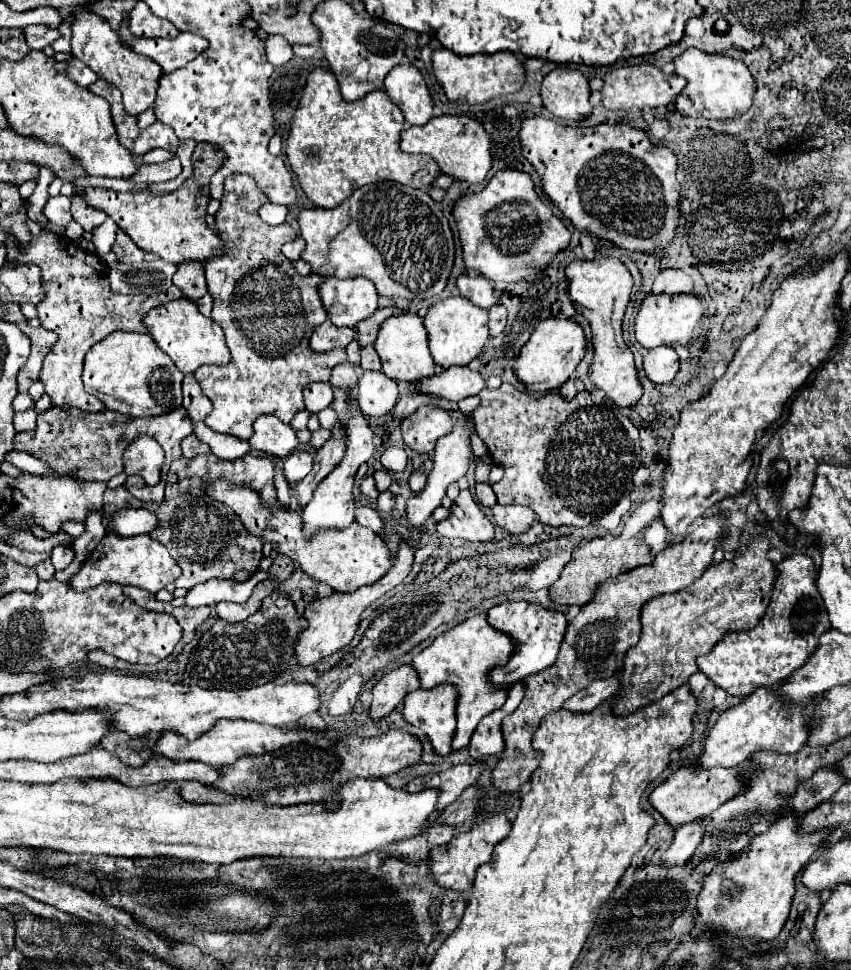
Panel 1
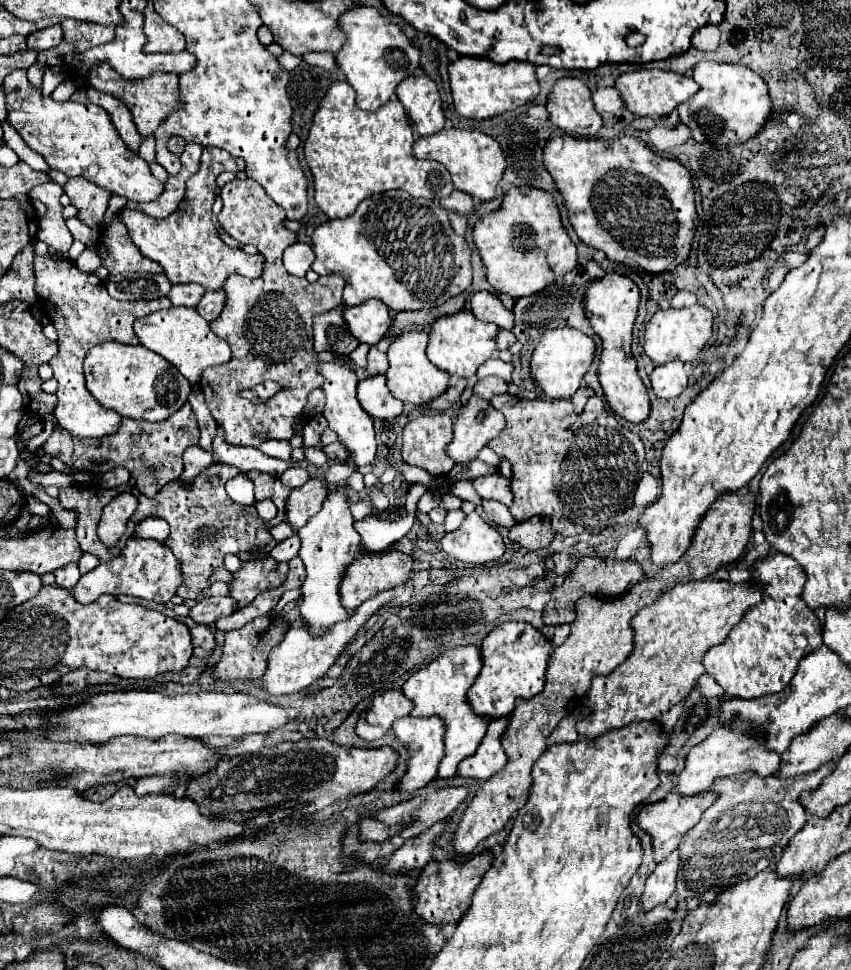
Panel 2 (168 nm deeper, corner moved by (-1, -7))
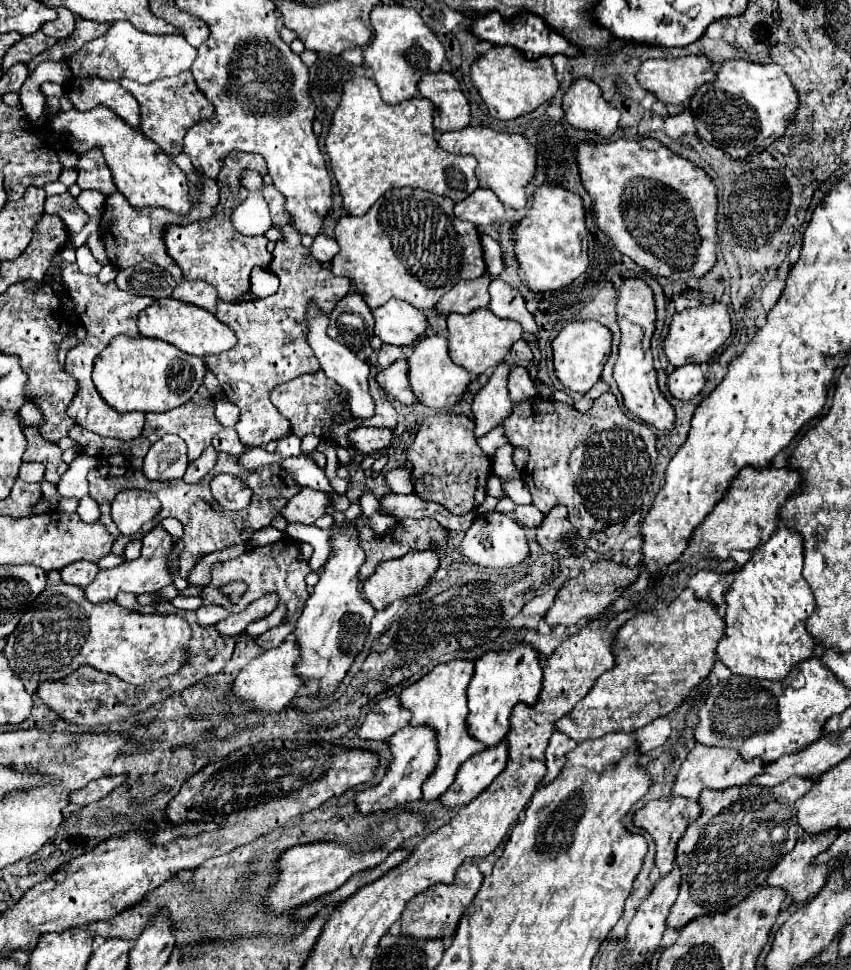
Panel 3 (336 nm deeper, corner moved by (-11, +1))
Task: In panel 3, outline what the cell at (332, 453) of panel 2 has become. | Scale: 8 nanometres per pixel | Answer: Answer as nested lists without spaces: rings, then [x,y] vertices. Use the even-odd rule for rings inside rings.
[[[356,427],[348,433],[350,447],[360,453],[374,453],[386,449],[392,439],[390,429],[376,429],[376,427]]]

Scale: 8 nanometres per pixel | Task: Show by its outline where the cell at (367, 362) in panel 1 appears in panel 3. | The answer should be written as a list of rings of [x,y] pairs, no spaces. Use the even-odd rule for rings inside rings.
[[[382,345],[382,349],[378,351],[378,363],[380,363],[380,367],[384,369],[384,367],[388,367],[388,365],[392,365],[396,359],[400,359],[400,355],[402,355],[402,349],[400,347],[394,347],[394,345]]]

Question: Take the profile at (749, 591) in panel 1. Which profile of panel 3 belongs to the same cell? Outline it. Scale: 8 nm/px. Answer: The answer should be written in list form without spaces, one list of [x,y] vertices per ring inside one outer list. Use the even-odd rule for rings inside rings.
[[[684,589],[670,605],[660,611],[642,611],[634,615],[618,629],[618,639],[614,645],[616,667],[596,679],[590,693],[572,709],[570,715],[556,723],[556,729],[576,741],[586,741],[600,739],[612,731],[636,731],[646,723],[668,715],[674,707],[682,705],[696,685],[708,677],[712,665],[716,663],[716,645],[724,633],[726,623],[720,617],[718,607],[710,599],[698,599],[692,589]]]

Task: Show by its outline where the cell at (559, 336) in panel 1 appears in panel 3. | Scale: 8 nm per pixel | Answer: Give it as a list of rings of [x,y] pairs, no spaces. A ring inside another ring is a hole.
[[[598,321],[568,323],[552,341],[554,373],[560,379],[560,383],[566,389],[584,395],[600,379],[602,367],[610,355],[610,345],[612,345],[612,333]]]

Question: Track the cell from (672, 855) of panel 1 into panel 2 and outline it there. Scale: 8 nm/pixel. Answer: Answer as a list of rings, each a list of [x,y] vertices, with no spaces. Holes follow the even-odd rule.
[[[674,851],[668,859],[658,863],[658,867],[646,879],[646,889],[640,897],[640,909],[644,913],[652,911],[660,903],[666,903],[670,895],[674,895],[676,875],[678,875],[678,851]]]

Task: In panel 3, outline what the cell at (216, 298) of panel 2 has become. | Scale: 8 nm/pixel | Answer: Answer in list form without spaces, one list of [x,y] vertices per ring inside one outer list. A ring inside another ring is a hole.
[[[254,269],[252,271],[252,285],[250,285],[250,293],[242,297],[242,301],[254,301],[254,299],[262,299],[268,295],[274,295],[278,291],[278,277],[270,271],[262,271],[262,269]]]

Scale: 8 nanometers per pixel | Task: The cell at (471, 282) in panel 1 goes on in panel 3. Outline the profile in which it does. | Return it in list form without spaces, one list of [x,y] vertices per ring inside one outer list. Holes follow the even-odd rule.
[[[494,279],[490,283],[488,291],[490,291],[490,311],[494,315],[520,323],[524,333],[536,333],[538,331],[532,313],[524,305],[524,297],[520,295],[520,291],[512,289],[508,283],[504,283],[500,279]]]

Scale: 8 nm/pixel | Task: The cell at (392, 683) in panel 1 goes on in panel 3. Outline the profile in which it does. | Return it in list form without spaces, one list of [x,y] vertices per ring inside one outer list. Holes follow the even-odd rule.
[[[398,695],[384,697],[366,715],[364,723],[358,729],[358,737],[386,741],[388,737],[392,737],[392,733],[396,733],[398,729],[408,725],[410,717],[412,717],[412,713],[408,709],[404,709]]]

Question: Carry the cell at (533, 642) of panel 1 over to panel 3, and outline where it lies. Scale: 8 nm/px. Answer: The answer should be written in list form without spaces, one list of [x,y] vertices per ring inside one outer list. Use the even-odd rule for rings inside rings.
[[[516,641],[510,649],[486,651],[474,669],[474,677],[468,685],[468,729],[472,737],[484,741],[488,747],[496,745],[504,739],[510,727],[510,713],[516,703],[534,705],[538,701],[538,693],[542,691],[544,671],[540,665],[540,651],[534,649],[526,641]]]

